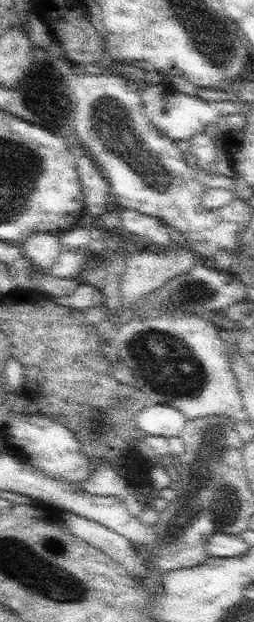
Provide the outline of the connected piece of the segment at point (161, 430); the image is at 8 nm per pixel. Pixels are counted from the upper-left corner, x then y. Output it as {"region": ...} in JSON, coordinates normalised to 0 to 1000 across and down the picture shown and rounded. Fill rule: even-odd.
{"region":[[[587,651],[579,658],[547,662],[539,667],[539,683],[547,691],[579,701],[642,701],[669,704],[709,701],[728,690],[740,672],[720,661],[673,651]]]}

